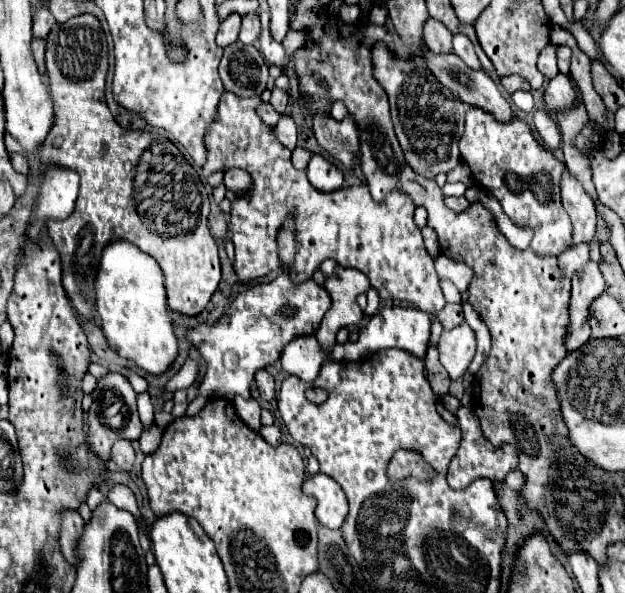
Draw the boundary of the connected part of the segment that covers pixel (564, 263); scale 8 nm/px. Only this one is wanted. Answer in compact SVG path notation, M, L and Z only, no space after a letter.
M587 244L569 246L565 252L561 252L561 256L557 256L557 260L559 260L559 270L563 272L563 276L571 278L589 262L589 246Z

